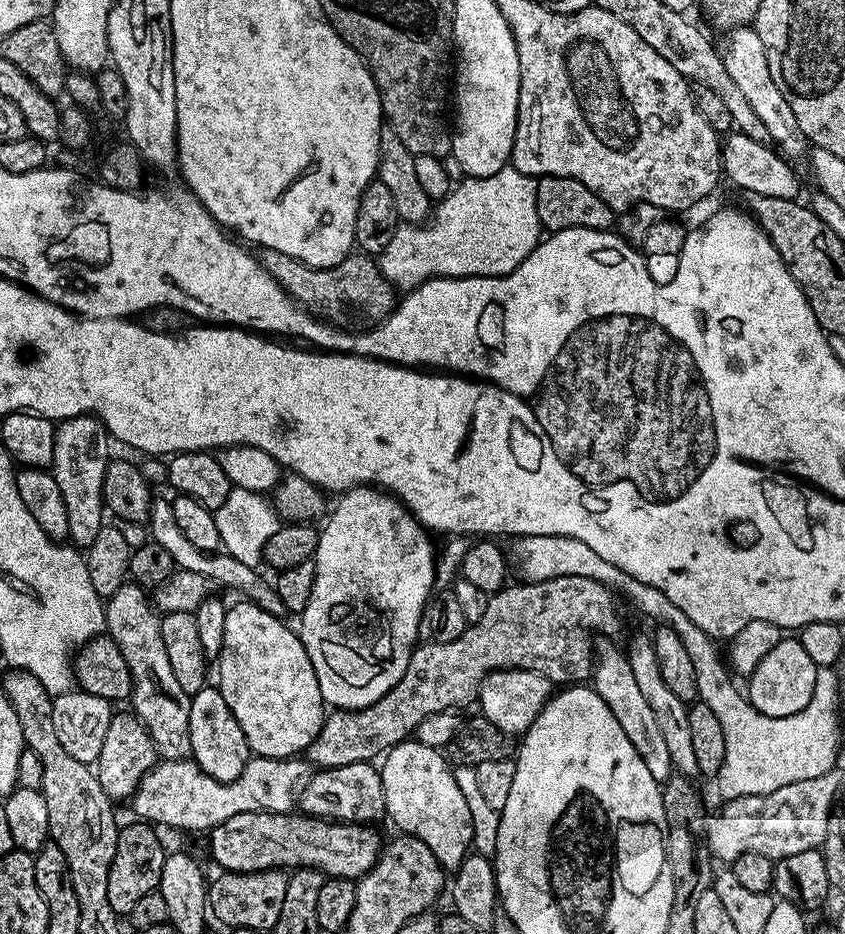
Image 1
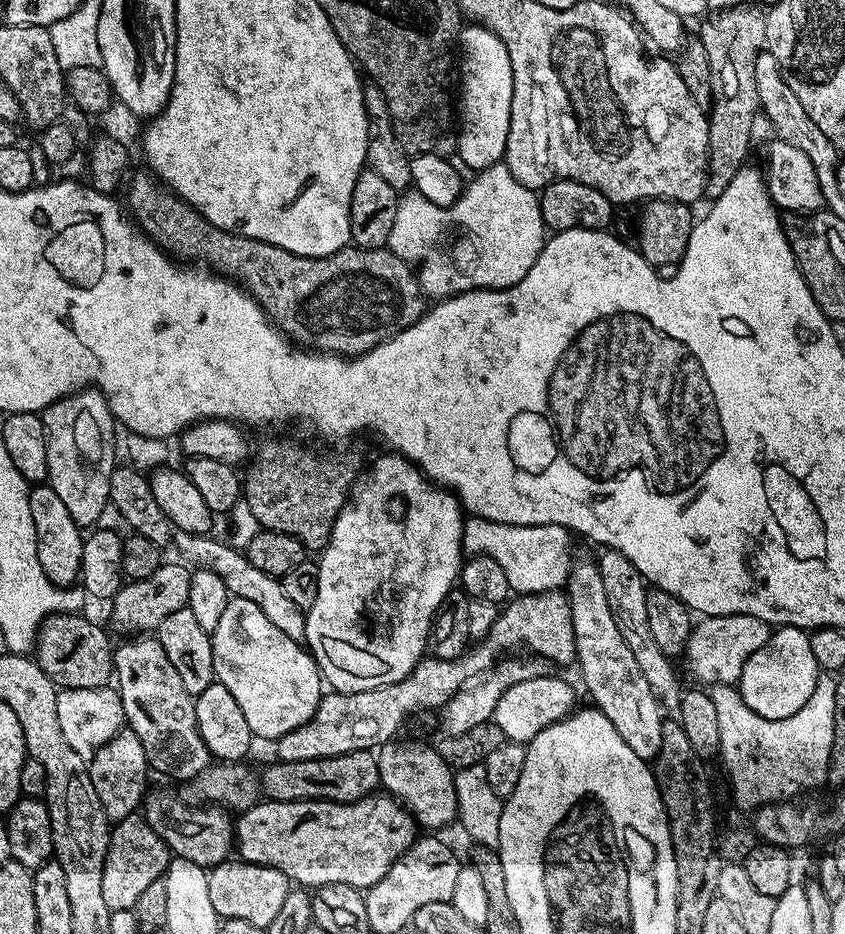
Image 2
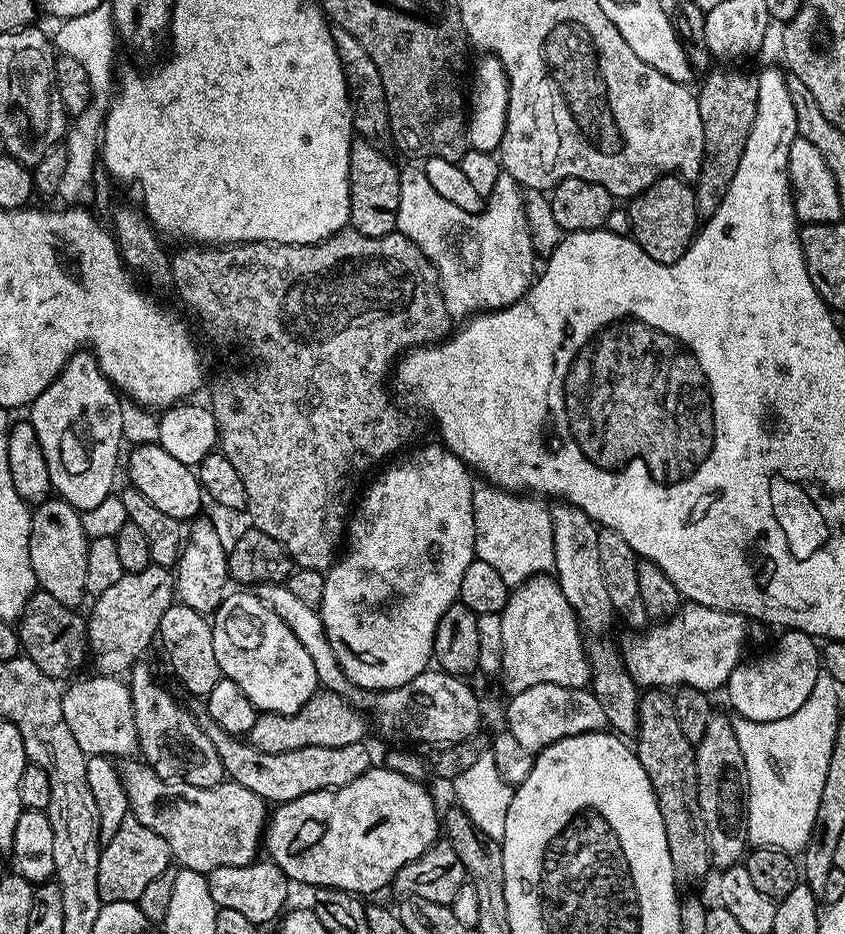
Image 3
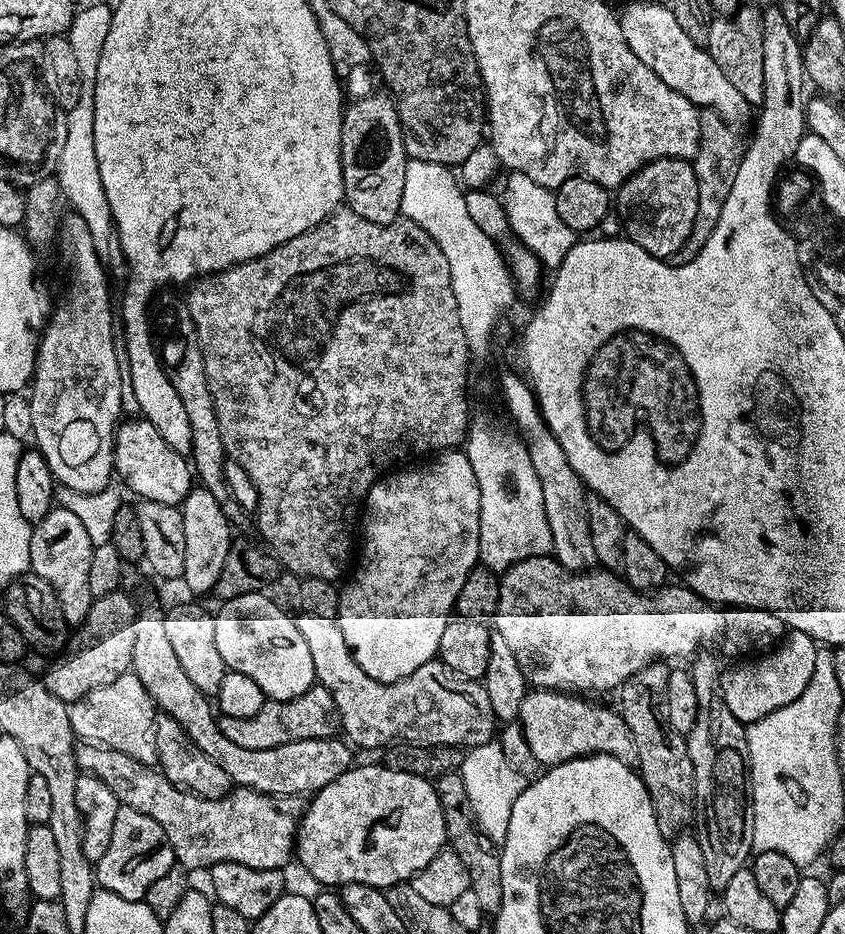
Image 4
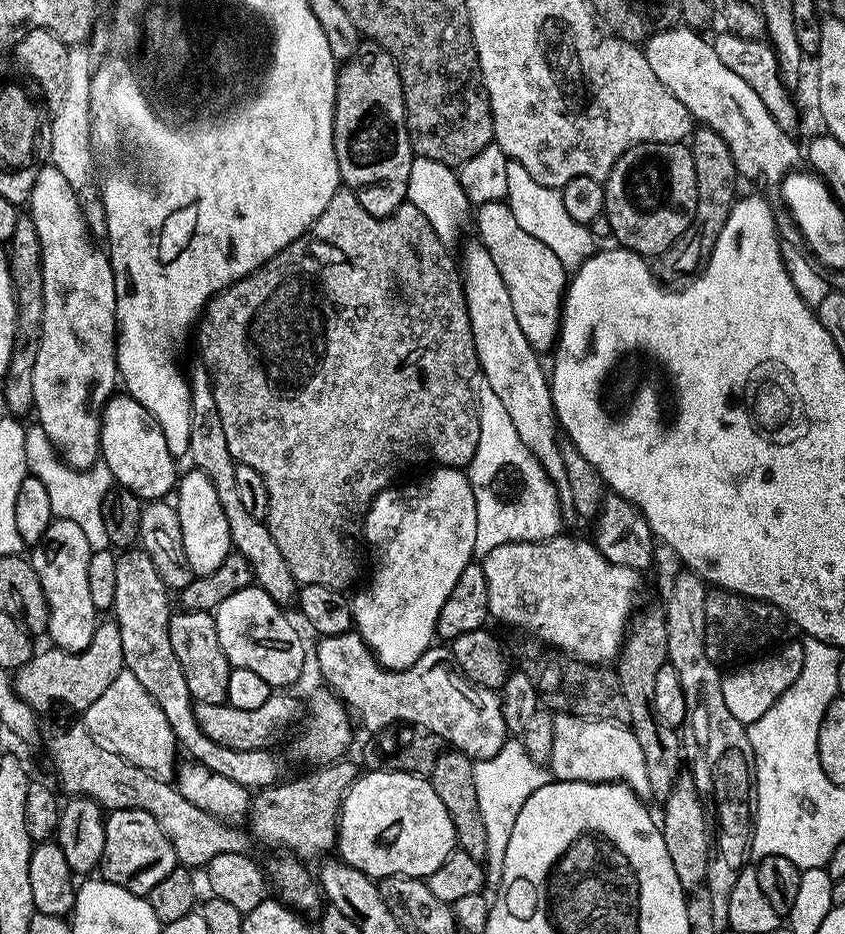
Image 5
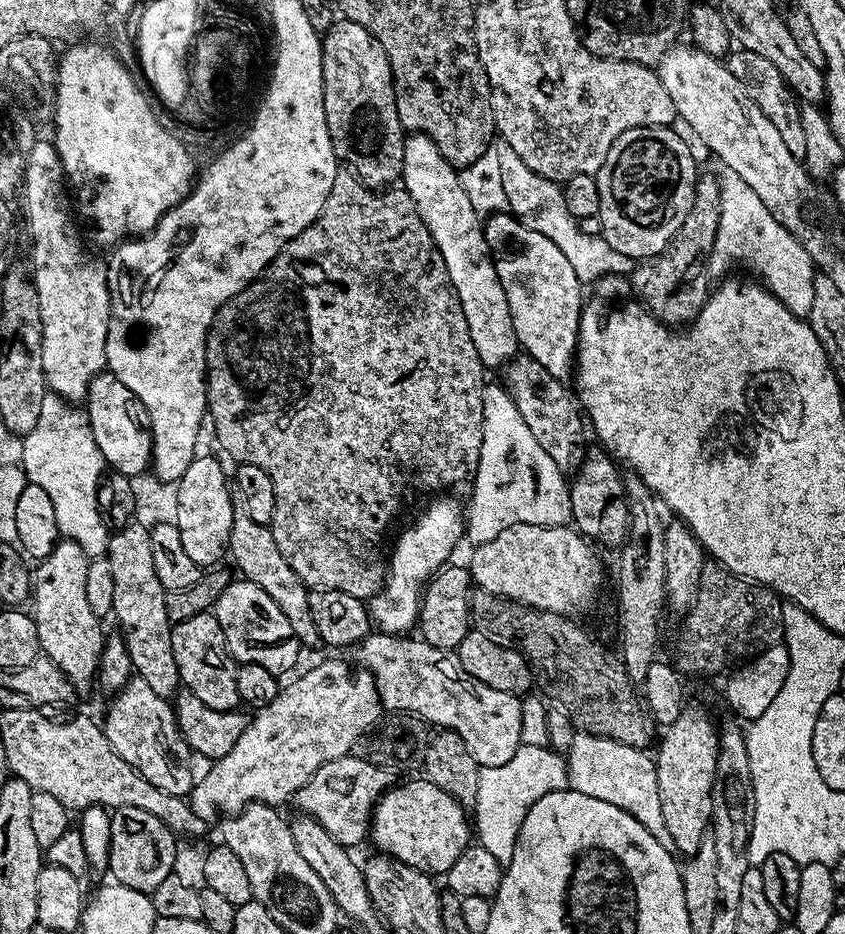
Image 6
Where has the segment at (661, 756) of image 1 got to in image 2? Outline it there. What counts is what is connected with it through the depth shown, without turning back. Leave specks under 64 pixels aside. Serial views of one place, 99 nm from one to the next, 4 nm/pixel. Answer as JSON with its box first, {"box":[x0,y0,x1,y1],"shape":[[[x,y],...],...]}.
{"box":[566,559,665,761],"shape":[[[577,559],[573,563],[568,575],[566,595],[576,639],[575,663],[580,664],[584,688],[592,699],[589,701],[602,714],[606,714],[606,718],[610,718],[622,742],[626,742],[626,746],[630,746],[638,758],[655,761],[664,729],[665,717],[660,716],[662,705],[652,693],[650,682],[646,682],[642,670],[638,670],[638,662],[618,631],[614,614],[610,614],[610,602],[606,602],[600,566],[595,559]]]}

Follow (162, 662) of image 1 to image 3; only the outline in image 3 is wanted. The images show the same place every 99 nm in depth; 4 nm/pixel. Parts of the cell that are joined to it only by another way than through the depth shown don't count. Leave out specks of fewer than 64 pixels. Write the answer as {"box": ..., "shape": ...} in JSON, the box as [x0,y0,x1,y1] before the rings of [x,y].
{"box":[126,662,225,788],"shape":[[[148,662],[132,665],[126,676],[130,696],[134,702],[134,720],[138,730],[138,752],[145,764],[163,780],[177,780],[186,786],[217,788],[225,783],[222,758],[214,750],[214,742],[206,738],[197,717],[191,716],[176,701],[176,696],[152,673]]]}

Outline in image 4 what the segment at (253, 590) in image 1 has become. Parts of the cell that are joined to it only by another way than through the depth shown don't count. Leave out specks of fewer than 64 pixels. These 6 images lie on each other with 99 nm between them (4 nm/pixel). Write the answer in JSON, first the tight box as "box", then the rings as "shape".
{"box":[295,612,496,750],"shape":[[[304,612],[297,615],[295,621],[298,634],[306,638],[310,658],[314,661],[316,683],[330,690],[330,698],[334,698],[334,706],[338,706],[343,735],[347,743],[357,749],[380,748],[388,736],[401,736],[412,746],[449,746],[467,750],[485,745],[495,737],[496,719],[483,685],[457,676],[443,660],[431,660],[418,666],[418,670],[406,678],[383,684],[370,678],[370,674],[354,662],[335,620]]]}

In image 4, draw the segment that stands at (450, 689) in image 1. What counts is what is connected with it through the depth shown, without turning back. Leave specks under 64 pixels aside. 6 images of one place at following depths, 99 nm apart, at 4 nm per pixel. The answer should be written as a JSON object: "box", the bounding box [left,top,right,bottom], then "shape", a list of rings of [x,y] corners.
{"box":[220,684,341,750],"shape":[[[313,684],[306,694],[289,700],[265,699],[262,710],[250,718],[230,718],[220,716],[220,729],[234,746],[243,746],[245,750],[270,750],[274,746],[286,746],[290,742],[302,742],[306,738],[335,737],[341,731],[338,706],[330,698],[330,690],[321,684]]]}

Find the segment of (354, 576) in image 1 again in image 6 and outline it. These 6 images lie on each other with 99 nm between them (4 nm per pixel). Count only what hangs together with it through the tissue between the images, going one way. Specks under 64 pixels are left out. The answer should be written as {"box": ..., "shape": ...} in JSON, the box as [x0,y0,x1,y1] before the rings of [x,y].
{"box":[368,498,466,634],"shape":[[[438,498],[432,507],[422,513],[390,548],[390,563],[386,568],[384,587],[368,604],[368,614],[379,631],[408,634],[417,627],[420,598],[433,575],[449,563],[448,555],[466,532],[466,516],[452,505]]]}

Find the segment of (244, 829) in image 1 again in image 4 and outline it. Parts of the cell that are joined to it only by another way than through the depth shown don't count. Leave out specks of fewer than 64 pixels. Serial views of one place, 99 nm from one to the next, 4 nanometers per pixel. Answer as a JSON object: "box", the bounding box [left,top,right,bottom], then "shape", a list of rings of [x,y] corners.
{"box":[294,764,445,890],"shape":[[[359,764],[348,768],[346,774],[334,778],[334,782],[330,782],[330,786],[326,786],[322,791],[315,793],[307,801],[304,816],[300,819],[300,829],[296,832],[294,856],[298,864],[300,860],[301,866],[320,883],[320,886],[345,886],[350,883],[362,883],[366,886],[387,890],[401,882],[411,881],[412,877],[418,874],[418,870],[422,870],[422,866],[426,866],[426,862],[430,862],[430,858],[434,858],[434,854],[438,854],[441,848],[445,847],[442,806],[438,802],[436,786],[431,779],[416,776],[413,772],[403,771],[399,767],[396,769],[383,768],[380,764]]]}

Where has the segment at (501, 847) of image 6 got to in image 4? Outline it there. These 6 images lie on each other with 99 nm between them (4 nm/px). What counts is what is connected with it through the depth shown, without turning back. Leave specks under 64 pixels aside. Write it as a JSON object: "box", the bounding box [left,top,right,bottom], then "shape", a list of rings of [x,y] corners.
{"box":[458,738,526,845],"shape":[[[493,738],[485,745],[474,746],[463,753],[458,769],[462,782],[466,782],[466,795],[470,798],[470,806],[474,806],[474,818],[480,831],[493,844],[503,845],[506,830],[510,830],[510,810],[514,810],[514,802],[518,802],[518,794],[526,786],[526,778],[506,762],[506,754],[502,754],[499,739]]]}

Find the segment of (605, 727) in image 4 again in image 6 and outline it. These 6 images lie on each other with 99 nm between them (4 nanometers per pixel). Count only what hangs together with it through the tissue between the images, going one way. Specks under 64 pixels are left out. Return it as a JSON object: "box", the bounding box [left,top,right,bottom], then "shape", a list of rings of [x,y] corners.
{"box":[566,732,672,848],"shape":[[[576,732],[571,746],[566,751],[566,759],[568,788],[571,791],[578,794],[590,794],[590,798],[598,798],[602,802],[610,802],[610,806],[618,806],[618,810],[626,810],[626,814],[638,818],[638,822],[642,822],[642,826],[646,826],[646,830],[650,830],[650,834],[654,834],[654,838],[662,846],[672,848],[670,830],[666,830],[666,822],[662,818],[662,801],[658,798],[656,762],[645,749],[626,746],[622,742],[614,742],[610,738],[595,736],[589,732]]]}

